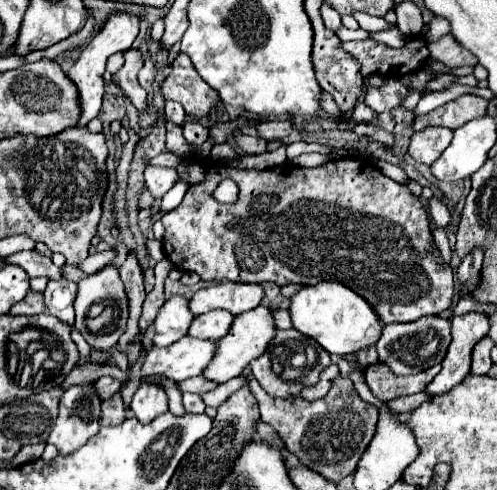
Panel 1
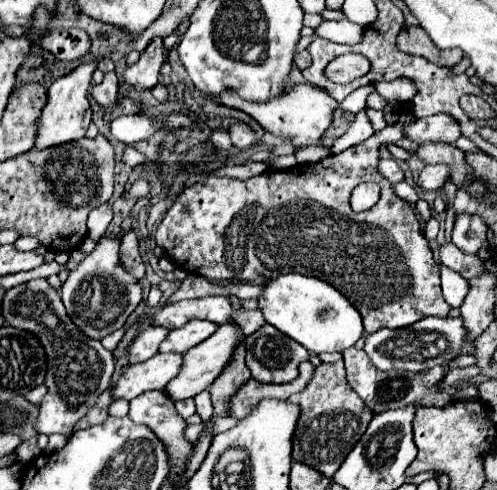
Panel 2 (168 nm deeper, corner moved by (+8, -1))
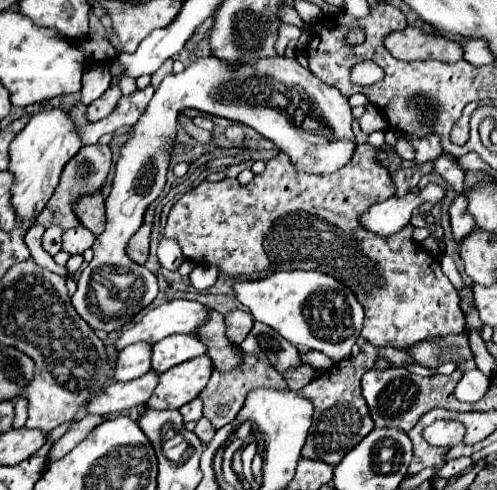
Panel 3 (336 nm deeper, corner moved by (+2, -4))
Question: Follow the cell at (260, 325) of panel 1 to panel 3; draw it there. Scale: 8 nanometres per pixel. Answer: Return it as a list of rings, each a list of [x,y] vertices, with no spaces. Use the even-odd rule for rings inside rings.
[[[202,355],[164,371],[146,405],[152,409],[180,409],[200,395],[212,375],[212,369],[212,359]]]

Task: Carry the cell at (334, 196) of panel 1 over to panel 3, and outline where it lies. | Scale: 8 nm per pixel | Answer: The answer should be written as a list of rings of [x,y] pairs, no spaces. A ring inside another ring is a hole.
[[[362,143],[354,149],[350,163],[330,175],[298,173],[290,159],[280,153],[266,163],[266,171],[254,175],[248,185],[240,185],[238,179],[222,179],[218,183],[200,183],[198,187],[184,193],[178,203],[170,209],[164,237],[178,241],[186,259],[196,265],[214,265],[228,277],[276,273],[276,271],[320,271],[326,273],[346,287],[350,287],[364,307],[364,331],[362,337],[376,347],[410,347],[432,335],[460,333],[464,331],[464,313],[460,309],[460,297],[450,279],[442,273],[438,259],[424,251],[412,239],[412,225],[390,237],[370,235],[358,227],[358,215],[366,207],[386,201],[396,195],[394,179],[388,167],[378,159],[382,149]]]

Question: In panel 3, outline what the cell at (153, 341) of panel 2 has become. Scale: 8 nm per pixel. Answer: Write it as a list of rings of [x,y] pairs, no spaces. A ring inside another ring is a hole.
[[[134,343],[122,349],[114,371],[116,381],[132,381],[150,371],[150,347],[152,343]]]

